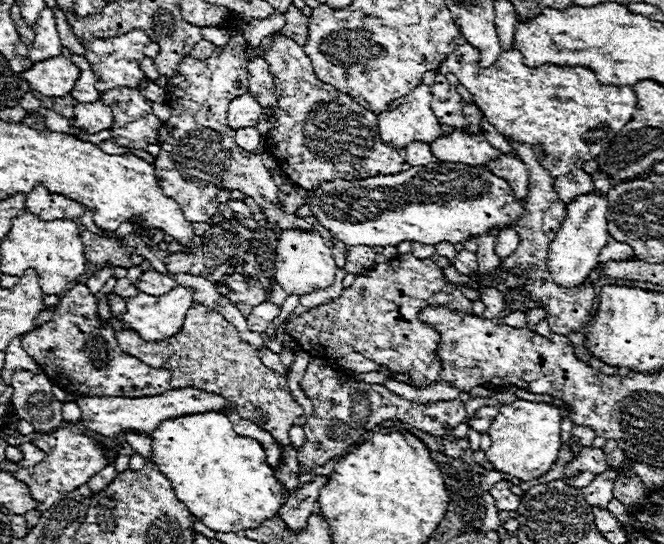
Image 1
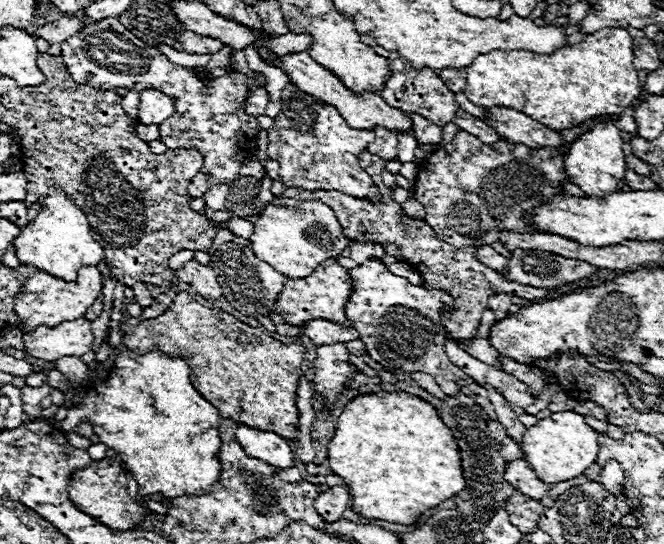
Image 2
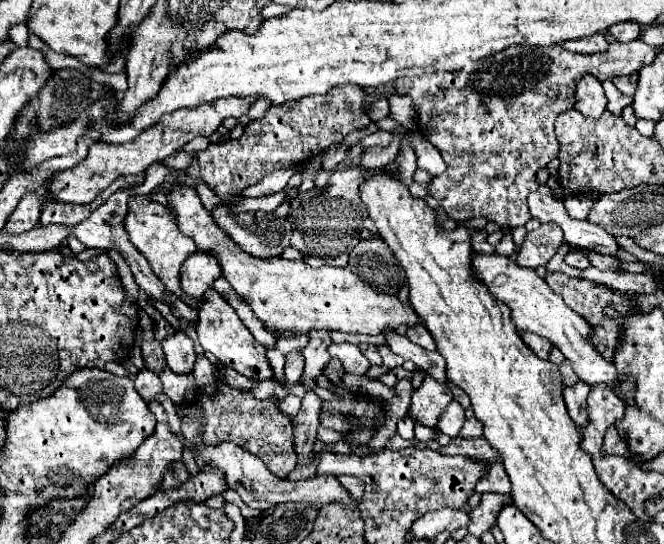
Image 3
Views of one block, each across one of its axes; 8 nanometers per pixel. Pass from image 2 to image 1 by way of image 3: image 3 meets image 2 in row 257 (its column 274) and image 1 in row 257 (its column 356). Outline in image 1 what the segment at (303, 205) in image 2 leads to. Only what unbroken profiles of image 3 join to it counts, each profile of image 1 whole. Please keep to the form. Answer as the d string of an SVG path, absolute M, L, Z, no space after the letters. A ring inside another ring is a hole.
M284 230L280 234L280 242L276 248L276 282L280 288L290 294L310 294L314 290L324 290L332 286L334 282L336 264L332 258L332 250L324 244L324 240L312 232L300 232L300 230Z

